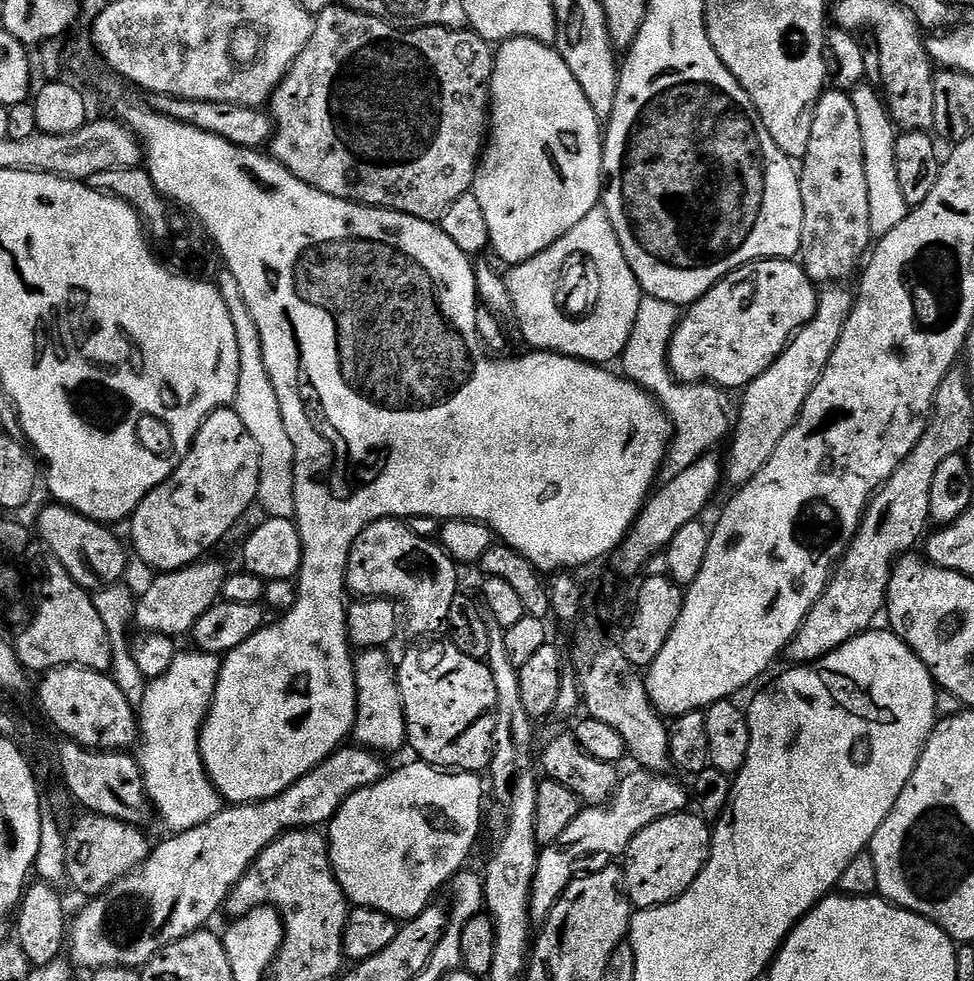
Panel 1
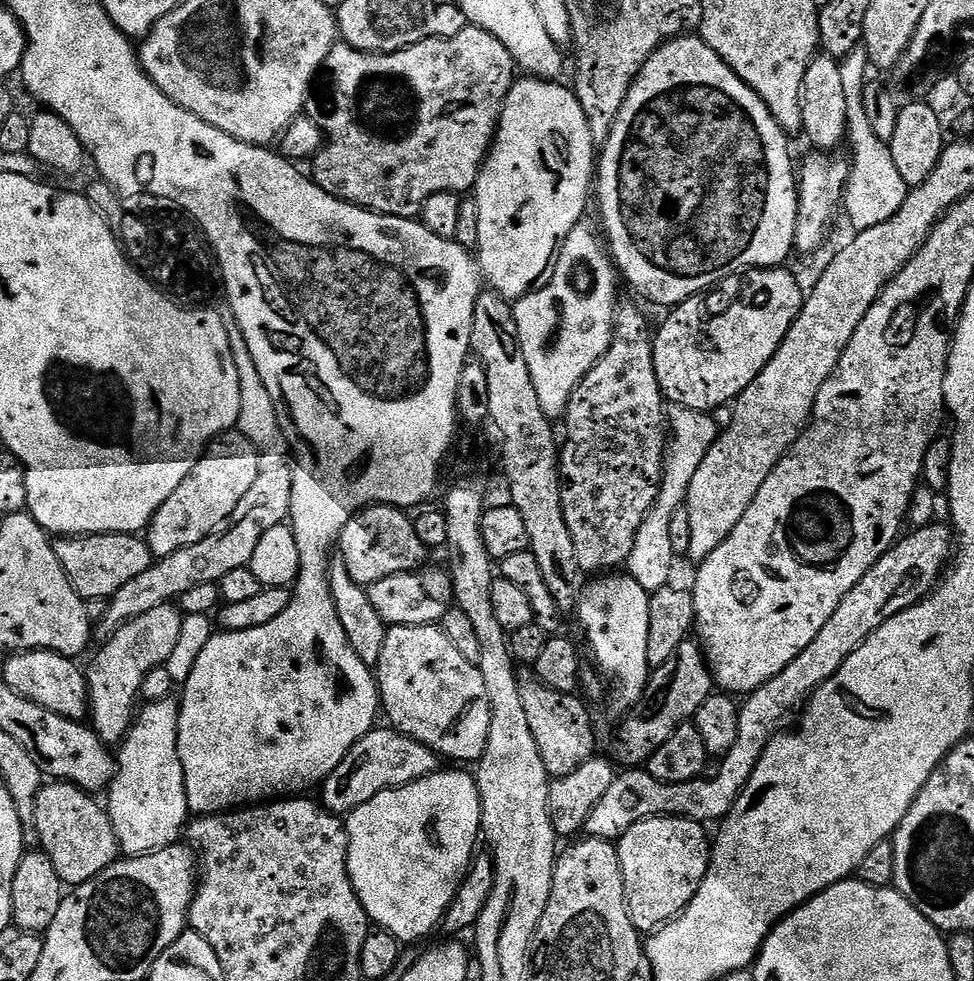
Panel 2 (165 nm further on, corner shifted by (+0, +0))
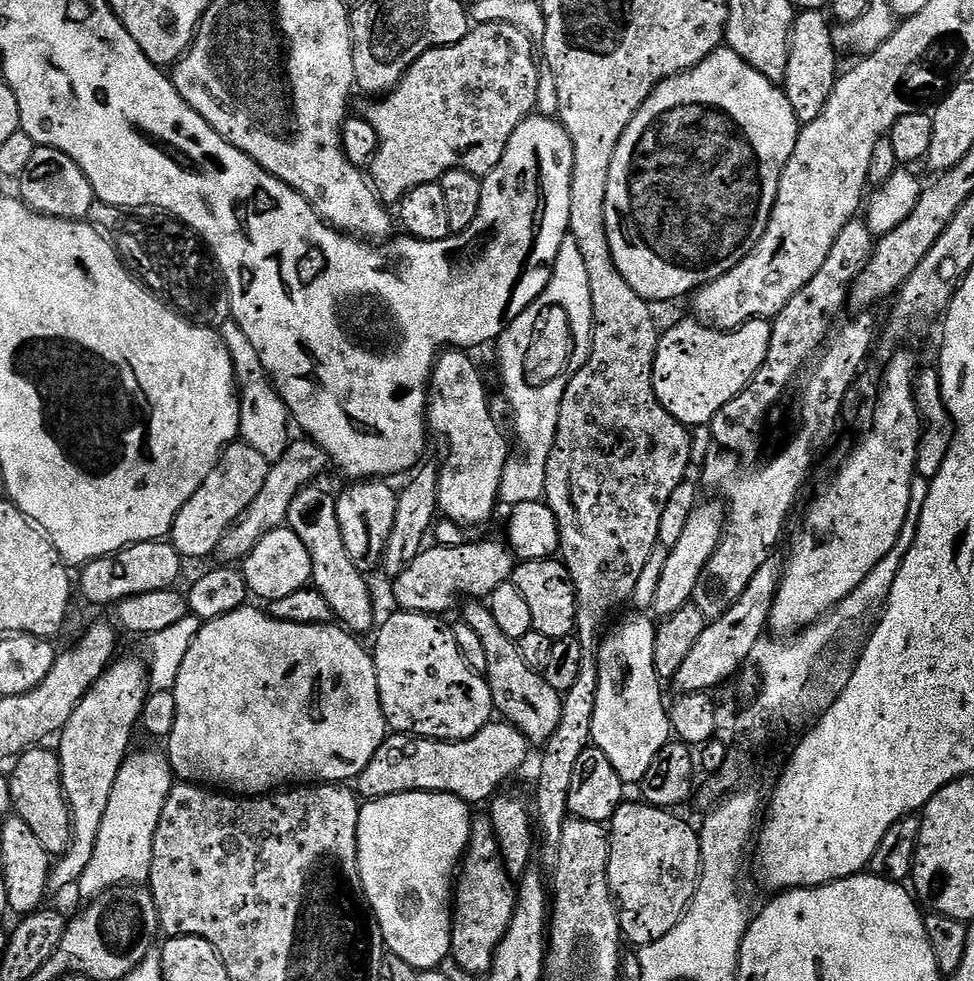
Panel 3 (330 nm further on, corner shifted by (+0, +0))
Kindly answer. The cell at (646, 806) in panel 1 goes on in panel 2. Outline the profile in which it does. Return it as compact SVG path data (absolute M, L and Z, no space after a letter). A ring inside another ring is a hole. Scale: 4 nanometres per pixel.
M933 522L924 528L909 531L909 536L908 533L901 535L891 550L864 575L862 582L858 582L858 586L854 586L854 590L850 590L850 594L846 594L846 598L842 598L842 602L838 602L838 610L834 610L834 614L830 614L830 622L826 622L826 626L822 626L818 638L814 638L814 642L810 642L810 646L806 646L806 650L802 650L802 654L798 654L798 658L794 658L794 662L790 662L790 666L786 666L786 670L782 670L782 674L770 678L770 682L747 693L745 700L748 701L739 705L738 738L730 751L721 759L721 769L717 777L691 780L685 784L667 784L658 782L658 778L654 778L647 770L621 771L617 775L614 786L610 786L610 790L606 790L606 795L600 799L598 806L594 806L594 810L590 810L590 818L586 818L584 823L584 832L588 836L597 836L603 840L616 842L626 834L626 830L630 830L630 826L634 826L640 820L649 820L651 816L685 816L687 820L701 822L723 820L734 806L738 794L742 794L746 782L750 782L750 774L754 774L754 766L758 766L765 746L771 742L773 736L777 735L784 715L796 703L799 705L811 696L821 684L825 684L839 670L842 662L846 658L850 658L850 654L854 654L854 650L858 650L866 642L866 638L870 638L870 634L874 634L874 630L878 630L878 626L890 622L890 618L894 618L905 612L910 606L914 606L940 583L940 578L944 575L944 570L954 555L953 529L947 523L944 523L945 525L940 523Z

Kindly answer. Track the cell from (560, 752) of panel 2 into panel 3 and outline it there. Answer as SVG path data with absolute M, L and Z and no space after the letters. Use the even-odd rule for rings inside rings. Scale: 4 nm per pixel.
M468 602L464 608L463 623L469 624L478 634L482 646L486 650L488 671L486 679L492 695L492 706L497 713L500 712L507 723L512 724L527 738L529 745L543 746L548 743L558 724L562 722L562 706L564 698L561 692L554 690L550 682L546 682L543 674L530 670L520 653L517 641L506 638L502 634L498 622L494 622L494 614L490 614L487 603Z

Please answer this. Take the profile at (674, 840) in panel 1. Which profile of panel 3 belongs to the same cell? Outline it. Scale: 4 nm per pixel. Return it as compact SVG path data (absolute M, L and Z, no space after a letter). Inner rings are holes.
M625 802L610 821L608 845L610 858L608 859L608 881L612 898L620 913L620 930L625 941L635 946L643 946L650 942L658 942L678 926L682 914L690 906L694 894L698 890L700 881L700 863L702 850L700 849L700 833L691 828L682 817L676 816L675 811L667 808L655 808L653 804Z

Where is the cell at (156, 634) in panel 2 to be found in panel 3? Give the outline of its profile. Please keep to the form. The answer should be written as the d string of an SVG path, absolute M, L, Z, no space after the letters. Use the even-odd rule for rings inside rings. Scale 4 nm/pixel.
M121 655L109 664L108 669L90 686L90 690L78 702L70 722L59 732L58 755L64 797L72 815L72 837L68 849L52 865L48 879L49 889L68 888L79 885L82 870L90 863L94 855L94 845L98 842L98 830L102 827L102 817L110 803L110 793L114 790L114 781L118 770L122 770L130 755L128 747L132 744L132 735L138 732L137 725L144 709L144 702L150 691L148 665L143 659L131 660Z

